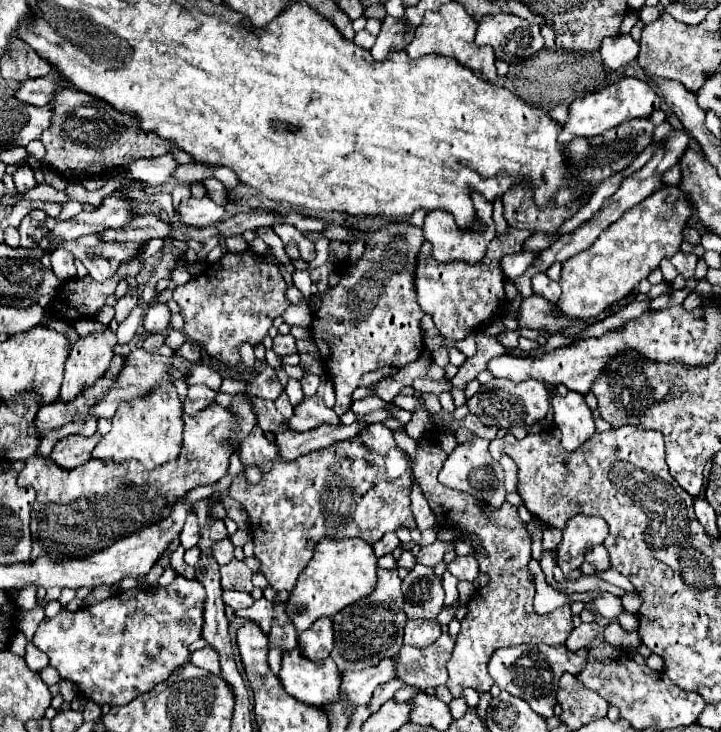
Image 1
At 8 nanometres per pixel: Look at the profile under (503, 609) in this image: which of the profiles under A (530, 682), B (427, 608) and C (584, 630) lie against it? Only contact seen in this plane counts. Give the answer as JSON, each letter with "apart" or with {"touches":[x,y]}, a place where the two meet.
{"A":{"touches":[515,645]},"B":"apart","C":{"touches":[568,634]}}

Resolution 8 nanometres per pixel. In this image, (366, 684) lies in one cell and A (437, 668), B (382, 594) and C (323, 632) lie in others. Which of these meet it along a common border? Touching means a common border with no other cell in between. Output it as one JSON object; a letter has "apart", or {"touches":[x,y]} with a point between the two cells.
{"A":{"touches":[395,666]},"B":{"touches":[367,667]},"C":"apart"}

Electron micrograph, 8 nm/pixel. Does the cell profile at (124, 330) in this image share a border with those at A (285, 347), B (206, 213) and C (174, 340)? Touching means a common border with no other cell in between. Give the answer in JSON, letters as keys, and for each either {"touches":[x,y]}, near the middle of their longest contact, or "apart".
{"A":"apart","B":"apart","C":"apart"}

